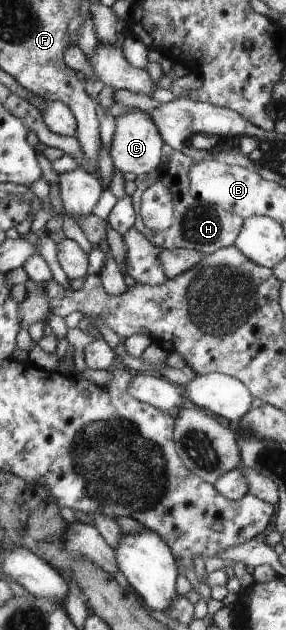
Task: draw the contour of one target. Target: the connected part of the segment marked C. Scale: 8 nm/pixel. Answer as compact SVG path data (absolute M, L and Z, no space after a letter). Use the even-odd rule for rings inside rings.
M132 109L115 118L115 131L109 153L115 169L123 174L132 172L140 176L151 173L161 163L164 145L156 123L146 111Z

